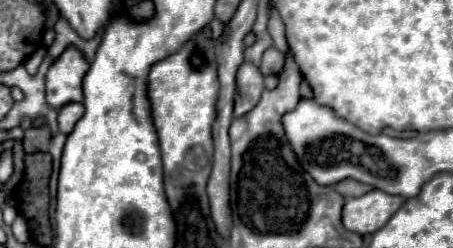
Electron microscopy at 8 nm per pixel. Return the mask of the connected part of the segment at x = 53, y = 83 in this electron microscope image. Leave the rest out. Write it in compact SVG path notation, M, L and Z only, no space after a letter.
M64 50L64 54L48 68L46 74L46 102L60 110L64 104L82 102L82 80L90 64L78 50Z

